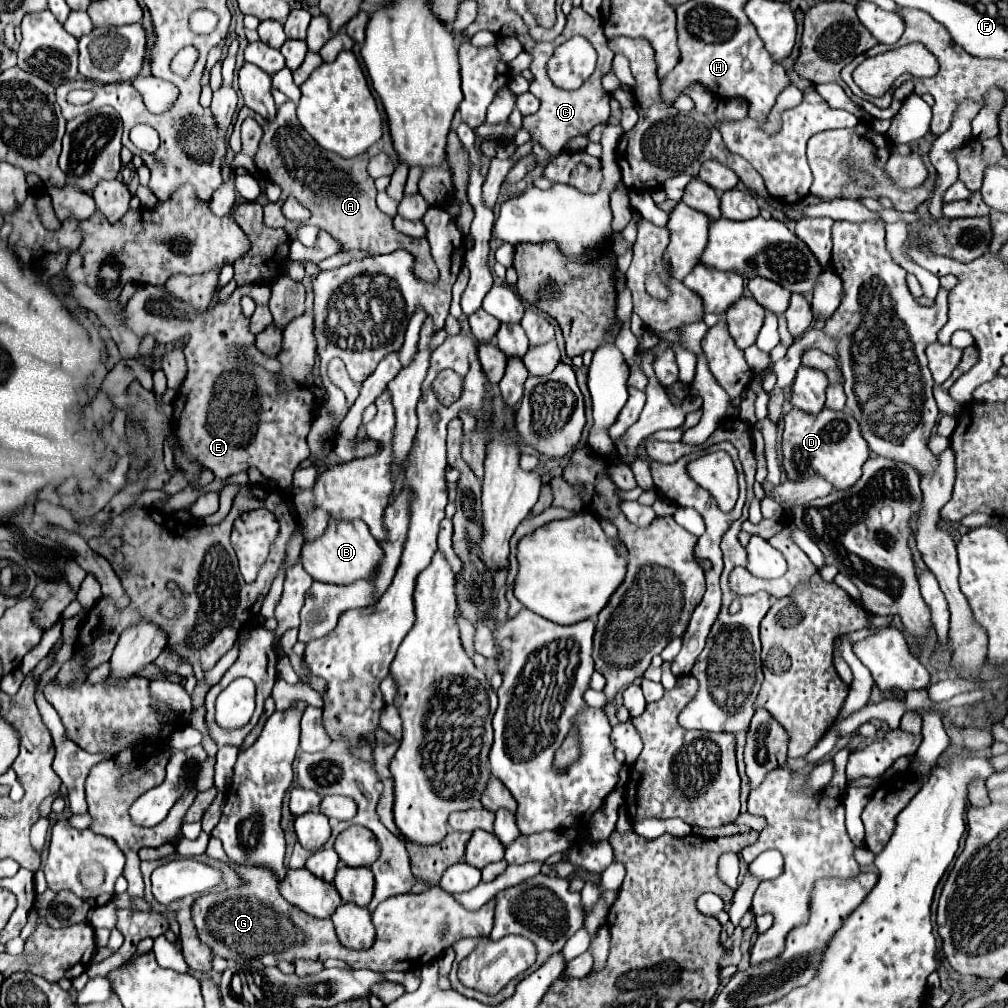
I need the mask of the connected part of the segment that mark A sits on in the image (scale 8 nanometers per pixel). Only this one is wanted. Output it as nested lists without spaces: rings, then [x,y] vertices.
[[[285,101],[277,109],[277,115],[269,121],[257,113],[253,113],[249,107],[241,107],[237,123],[233,127],[235,131],[229,137],[229,147],[235,153],[239,153],[239,149],[241,149],[239,129],[247,117],[253,117],[263,127],[263,139],[261,139],[259,151],[255,155],[255,165],[265,179],[277,183],[283,189],[281,199],[277,203],[265,205],[267,227],[285,227],[289,231],[289,235],[295,239],[299,225],[285,221],[285,217],[281,213],[281,205],[285,203],[287,197],[297,197],[307,209],[311,209],[311,219],[307,221],[307,225],[317,225],[319,229],[325,229],[327,233],[331,233],[335,239],[339,239],[343,243],[345,251],[367,249],[371,255],[381,255],[381,253],[405,249],[415,257],[415,275],[419,275],[425,281],[435,281],[439,277],[437,267],[429,253],[429,241],[399,233],[393,227],[393,217],[379,211],[379,207],[375,203],[375,197],[377,197],[375,181],[367,173],[367,163],[369,163],[367,153],[361,153],[355,159],[343,159],[343,157],[319,147],[319,143],[315,143],[315,139],[311,135],[307,135],[307,131],[297,121],[293,101]]]

